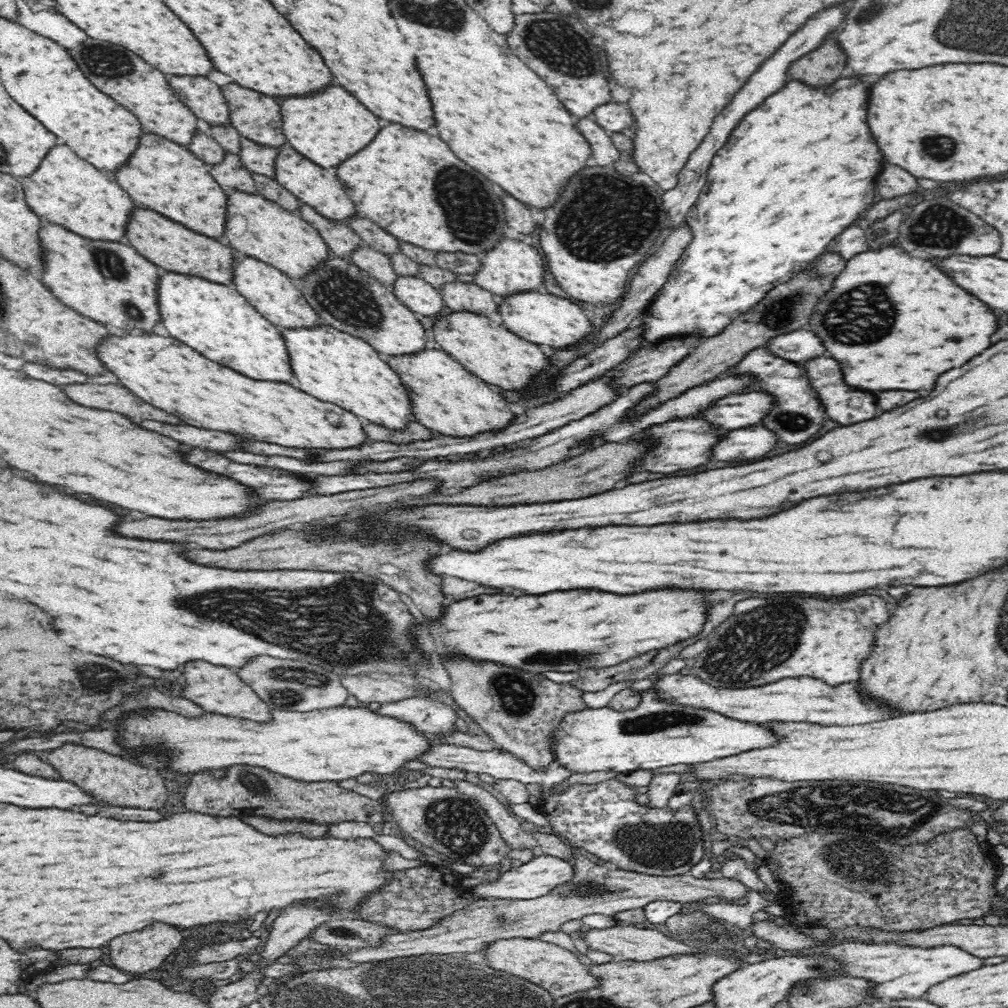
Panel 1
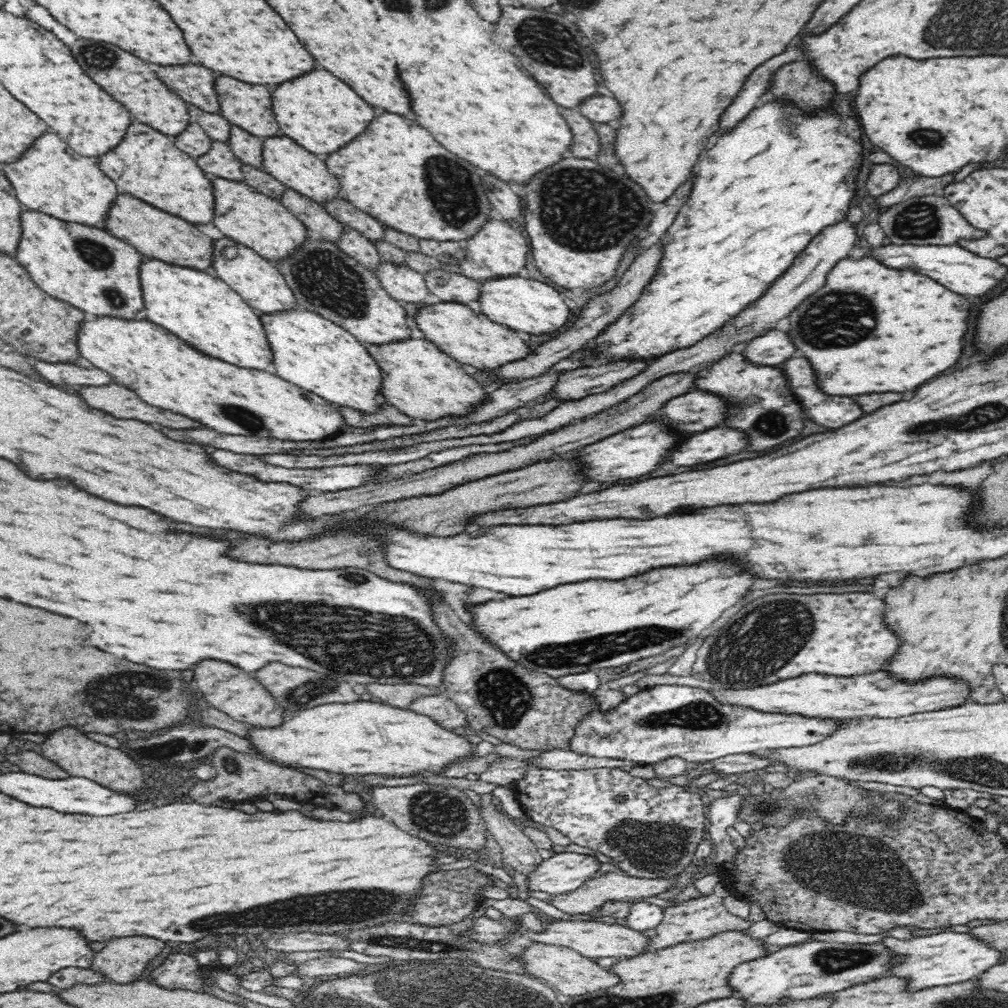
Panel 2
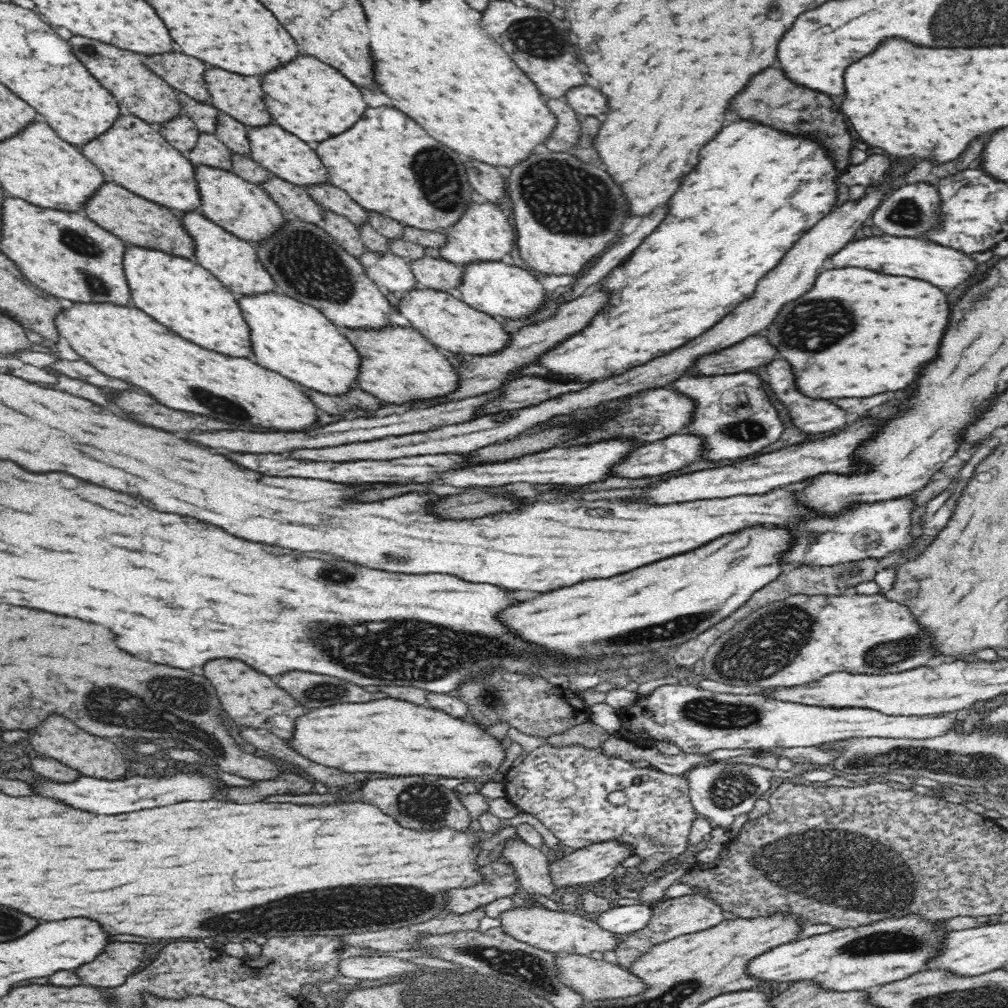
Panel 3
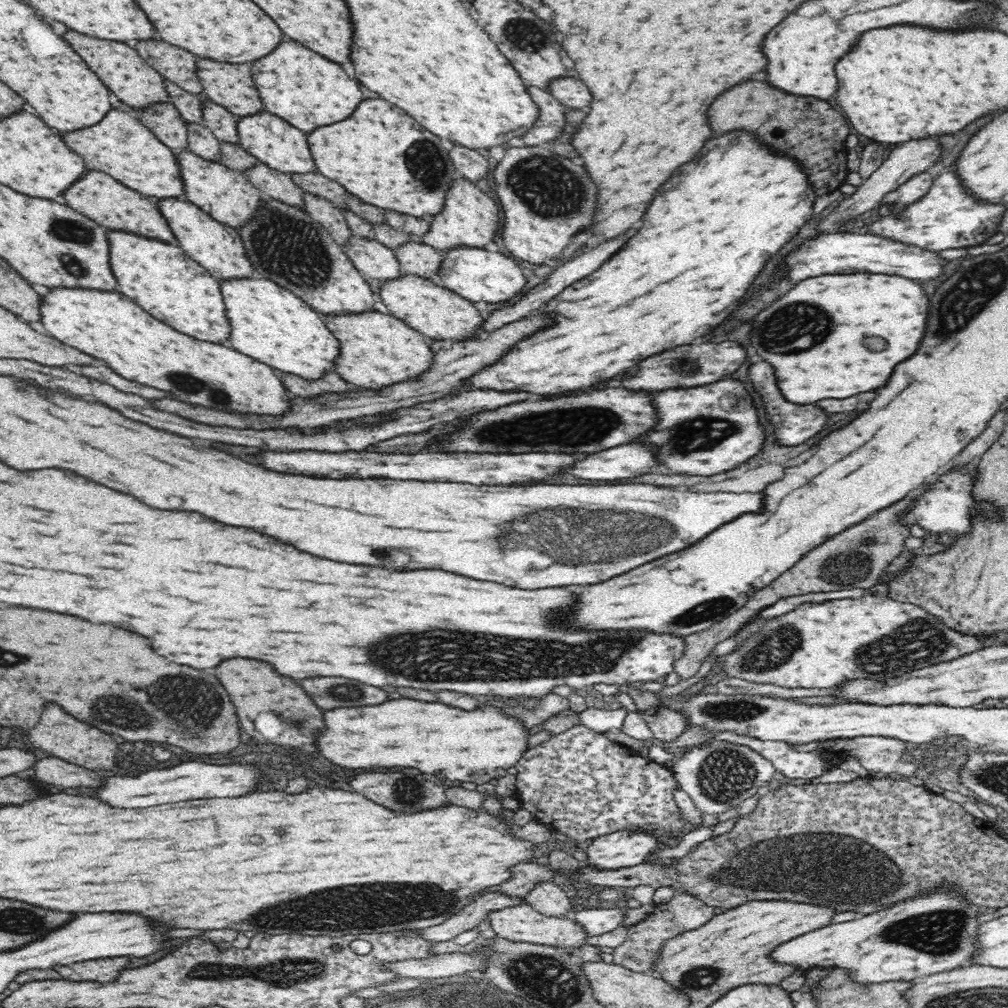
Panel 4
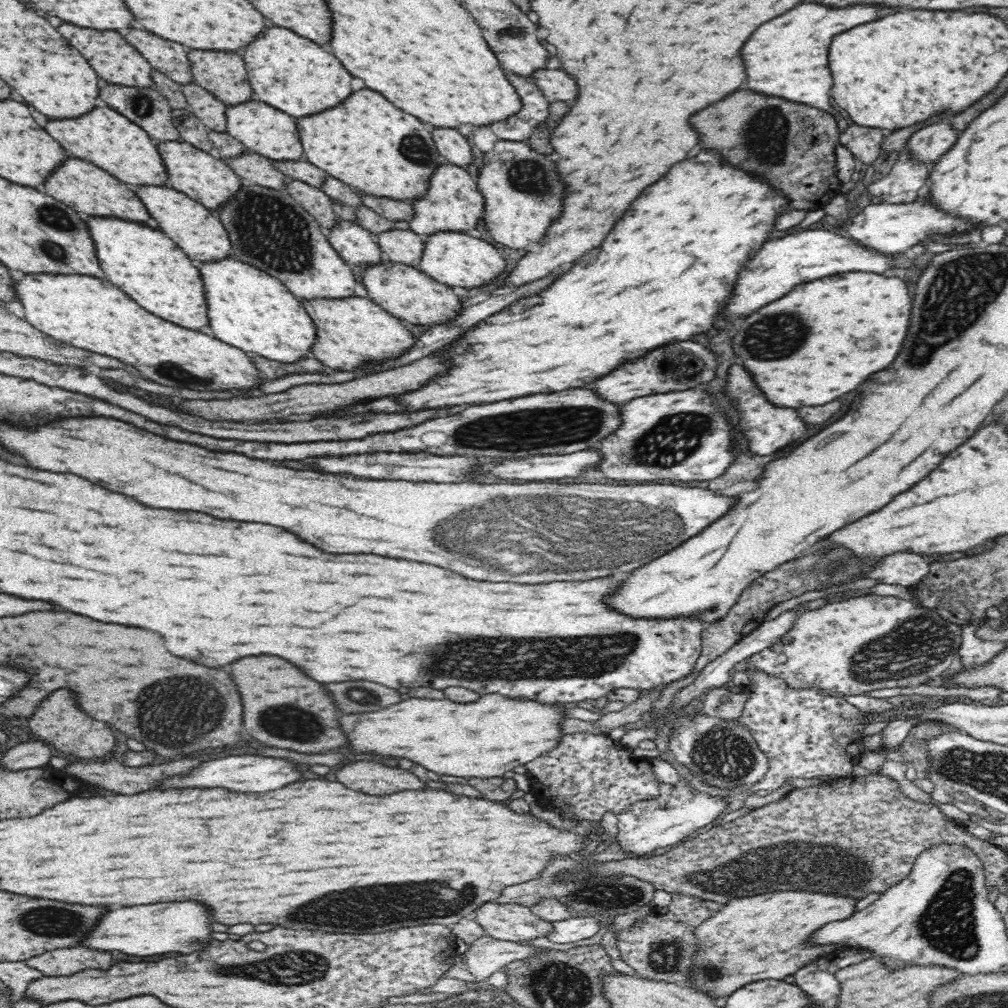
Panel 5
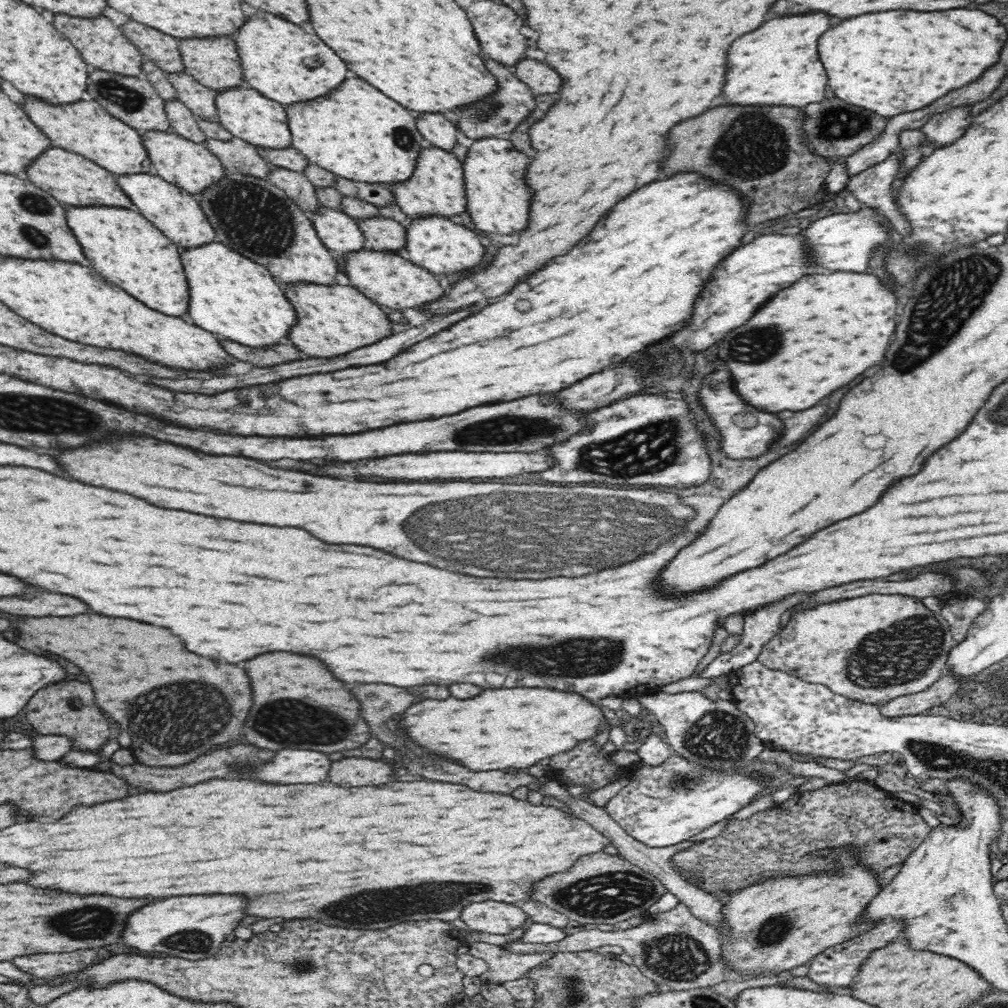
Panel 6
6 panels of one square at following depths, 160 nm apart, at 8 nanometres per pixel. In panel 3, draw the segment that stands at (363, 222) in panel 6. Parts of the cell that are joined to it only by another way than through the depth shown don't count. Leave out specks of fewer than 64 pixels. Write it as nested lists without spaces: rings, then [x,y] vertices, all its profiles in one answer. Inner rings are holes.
[[[424,254],[416,260],[409,261],[409,264],[416,279],[417,288],[445,291],[457,288],[462,282],[462,266],[444,258]]]

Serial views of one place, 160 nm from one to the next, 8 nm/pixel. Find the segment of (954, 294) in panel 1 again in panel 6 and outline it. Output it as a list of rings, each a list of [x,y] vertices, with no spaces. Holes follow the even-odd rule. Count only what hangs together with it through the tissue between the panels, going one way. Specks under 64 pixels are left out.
[[[832,272],[806,276],[786,290],[780,290],[750,322],[726,334],[724,340],[718,342],[718,360],[722,358],[732,372],[734,390],[762,412],[806,410],[884,358],[888,340],[896,330],[896,306],[896,296],[872,274]]]

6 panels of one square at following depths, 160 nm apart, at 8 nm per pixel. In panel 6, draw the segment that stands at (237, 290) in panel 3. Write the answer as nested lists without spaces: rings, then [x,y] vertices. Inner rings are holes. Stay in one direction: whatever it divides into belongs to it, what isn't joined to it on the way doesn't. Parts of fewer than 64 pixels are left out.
[[[151,172],[138,174],[118,174],[116,182],[126,193],[130,201],[157,229],[160,229],[180,250],[203,246],[215,240],[216,233],[200,209],[198,198],[187,190],[166,182],[163,178]]]

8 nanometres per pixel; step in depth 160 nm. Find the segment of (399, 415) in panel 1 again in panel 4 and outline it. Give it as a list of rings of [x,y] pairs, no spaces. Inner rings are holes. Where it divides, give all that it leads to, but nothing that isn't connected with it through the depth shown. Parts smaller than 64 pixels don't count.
[[[222,278],[218,280],[224,315],[230,323],[231,348],[269,367],[296,374],[306,380],[334,371],[338,341],[319,314],[293,292],[267,278]]]

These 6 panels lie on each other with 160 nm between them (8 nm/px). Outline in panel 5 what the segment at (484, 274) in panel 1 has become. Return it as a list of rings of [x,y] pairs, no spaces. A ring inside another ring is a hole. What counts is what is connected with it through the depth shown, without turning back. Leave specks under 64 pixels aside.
[[[440,162],[432,170],[426,194],[409,202],[412,205],[409,228],[418,234],[432,234],[438,230],[466,232],[468,228],[476,227],[484,212],[484,197],[476,186],[475,175],[468,168],[456,166],[451,162]]]

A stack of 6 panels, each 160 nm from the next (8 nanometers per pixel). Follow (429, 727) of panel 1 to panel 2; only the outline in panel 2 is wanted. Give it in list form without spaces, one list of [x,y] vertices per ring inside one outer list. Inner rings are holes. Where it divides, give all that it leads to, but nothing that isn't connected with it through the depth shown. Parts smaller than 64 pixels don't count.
[[[444,693],[422,696],[422,698],[418,698],[416,702],[410,704],[410,710],[434,718],[440,726],[444,726],[448,730],[462,727],[462,724],[464,726],[467,724],[465,714],[454,701],[448,700]]]

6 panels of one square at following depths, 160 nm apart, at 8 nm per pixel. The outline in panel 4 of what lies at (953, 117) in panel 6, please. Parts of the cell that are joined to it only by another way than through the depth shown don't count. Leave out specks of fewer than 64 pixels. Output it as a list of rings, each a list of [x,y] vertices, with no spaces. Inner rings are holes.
[[[926,136],[926,138],[912,138],[906,142],[900,142],[893,148],[888,149],[885,161],[859,186],[858,190],[843,199],[839,205],[834,206],[834,211],[830,213],[818,226],[816,234],[824,234],[824,232],[837,232],[838,228],[848,222],[848,220],[856,219],[859,214],[864,214],[872,208],[878,206],[883,196],[896,190],[898,186],[902,186],[906,180],[912,178],[914,174],[920,174],[928,170],[935,162],[940,160],[943,152],[940,142],[936,140],[936,136]]]

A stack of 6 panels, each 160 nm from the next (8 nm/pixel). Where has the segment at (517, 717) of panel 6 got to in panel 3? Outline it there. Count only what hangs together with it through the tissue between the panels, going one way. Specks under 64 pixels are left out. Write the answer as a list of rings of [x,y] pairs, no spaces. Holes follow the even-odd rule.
[[[382,698],[360,704],[334,704],[316,708],[296,720],[296,732],[290,744],[312,762],[338,768],[344,772],[386,772],[392,776],[434,774],[444,778],[471,778],[502,782],[504,774],[498,771],[504,762],[506,751],[494,735],[490,736],[476,724],[458,720],[434,708],[414,706],[410,702]]]

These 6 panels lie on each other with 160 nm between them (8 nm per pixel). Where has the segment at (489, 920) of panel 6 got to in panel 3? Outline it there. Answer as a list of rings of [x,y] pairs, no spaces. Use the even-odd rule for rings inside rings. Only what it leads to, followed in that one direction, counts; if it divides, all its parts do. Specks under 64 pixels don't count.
[[[523,898],[499,916],[500,928],[507,936],[554,954],[576,954],[589,956],[592,952],[614,951],[619,944],[616,936],[602,929],[598,923],[584,919],[570,911],[552,911],[536,904],[528,904]]]

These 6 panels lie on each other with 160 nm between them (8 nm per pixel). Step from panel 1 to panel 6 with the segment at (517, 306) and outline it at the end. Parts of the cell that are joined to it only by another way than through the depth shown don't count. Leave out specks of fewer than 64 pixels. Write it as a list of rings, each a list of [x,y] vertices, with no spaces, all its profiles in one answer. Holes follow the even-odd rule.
[[[436,214],[411,218],[404,229],[406,229],[406,247],[402,250],[403,255],[435,275],[445,274],[452,278],[484,262],[485,246],[480,236],[464,225],[450,221],[446,216]]]

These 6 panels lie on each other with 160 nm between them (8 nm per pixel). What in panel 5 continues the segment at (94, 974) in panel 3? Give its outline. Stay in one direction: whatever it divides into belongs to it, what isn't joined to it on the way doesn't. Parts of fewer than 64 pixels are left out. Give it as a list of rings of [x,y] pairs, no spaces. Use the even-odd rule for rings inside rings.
[[[84,946],[78,948],[68,948],[68,950],[54,950],[40,954],[36,958],[26,960],[30,968],[40,970],[44,977],[46,976],[68,976],[86,968],[100,968],[108,970],[114,965],[111,952],[96,952]]]

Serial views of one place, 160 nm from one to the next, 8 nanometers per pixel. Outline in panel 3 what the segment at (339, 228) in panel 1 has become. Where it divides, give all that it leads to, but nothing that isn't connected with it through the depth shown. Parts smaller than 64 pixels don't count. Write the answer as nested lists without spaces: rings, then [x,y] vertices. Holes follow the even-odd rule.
[[[276,175],[270,176],[268,180],[262,180],[259,186],[270,195],[287,218],[295,217],[302,222],[324,226],[323,207],[308,194],[303,186],[278,178]]]

